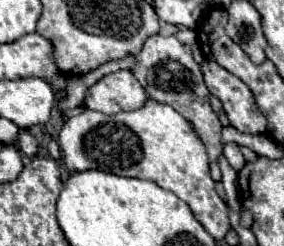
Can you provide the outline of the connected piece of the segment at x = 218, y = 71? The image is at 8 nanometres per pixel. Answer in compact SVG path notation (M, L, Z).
M216 61L202 63L202 71L208 91L222 101L230 125L242 133L264 135L266 119L260 113L252 91L236 75L220 67Z

